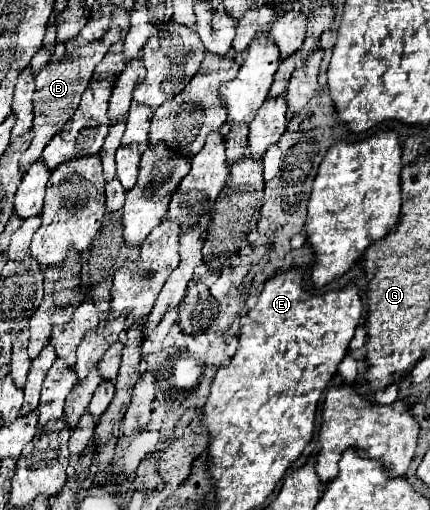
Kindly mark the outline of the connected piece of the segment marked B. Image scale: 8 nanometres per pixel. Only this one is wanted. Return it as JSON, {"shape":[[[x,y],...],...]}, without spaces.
{"shape":[[[111,24],[107,28],[107,34],[105,34],[103,40],[91,42],[89,46],[75,50],[71,56],[65,54],[61,58],[51,58],[51,62],[37,74],[37,78],[35,78],[37,88],[35,88],[35,94],[33,94],[33,114],[35,114],[33,126],[31,126],[33,138],[31,138],[29,148],[21,156],[21,170],[23,172],[27,172],[27,168],[35,160],[39,160],[39,154],[43,152],[43,146],[47,146],[47,138],[51,138],[51,134],[55,134],[55,130],[61,130],[65,126],[65,122],[71,120],[71,114],[75,114],[75,110],[81,102],[81,94],[85,92],[85,88],[91,82],[91,74],[93,74],[95,66],[101,62],[101,58],[109,50],[109,46],[119,40],[119,32],[121,32],[121,28]]]}

